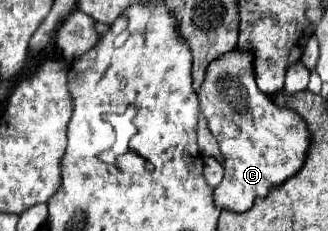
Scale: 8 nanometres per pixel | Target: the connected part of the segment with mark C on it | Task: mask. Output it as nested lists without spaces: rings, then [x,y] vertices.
[[[233,49],[211,61],[197,91],[201,113],[225,157],[225,177],[215,189],[215,205],[229,211],[247,211],[255,197],[265,197],[273,185],[295,175],[309,147],[309,131],[303,119],[289,109],[277,107],[255,83],[253,53]]]

